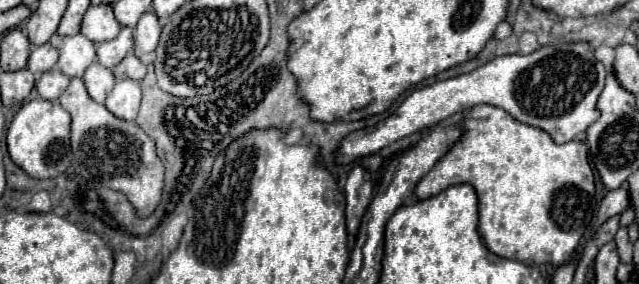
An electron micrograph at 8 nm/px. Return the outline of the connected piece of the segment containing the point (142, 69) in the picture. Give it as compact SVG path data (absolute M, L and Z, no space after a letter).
M130 53L130 55L124 57L112 71L114 71L116 79L126 79L126 77L128 77L128 79L140 81L140 79L146 75L146 65L142 65L140 59Z

